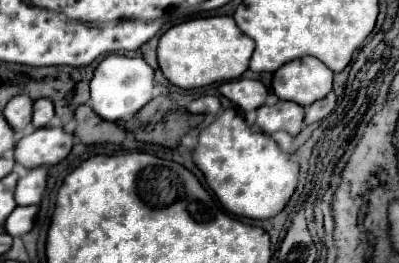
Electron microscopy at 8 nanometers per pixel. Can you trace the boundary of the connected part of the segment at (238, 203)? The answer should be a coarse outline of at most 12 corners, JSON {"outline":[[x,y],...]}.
{"outline":[[233,107],[199,133],[193,161],[221,205],[275,217],[299,163]]}

